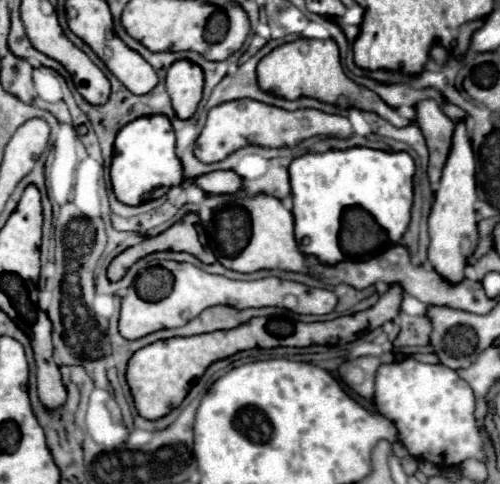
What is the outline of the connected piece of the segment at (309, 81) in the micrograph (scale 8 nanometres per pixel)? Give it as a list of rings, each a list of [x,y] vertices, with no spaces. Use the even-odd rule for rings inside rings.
[[[297,38],[295,42],[287,42],[283,46],[277,46],[273,52],[269,52],[257,66],[257,78],[259,86],[267,92],[273,92],[277,96],[283,96],[287,100],[295,100],[299,96],[317,98],[329,104],[337,104],[341,108],[359,108],[359,110],[371,110],[377,112],[381,118],[389,120],[393,126],[407,126],[409,120],[401,118],[391,106],[387,106],[377,94],[373,100],[371,90],[359,90],[359,86],[349,80],[341,68],[339,48],[335,40],[309,40],[309,38]]]

